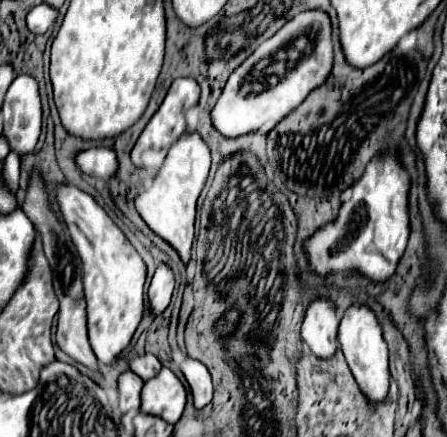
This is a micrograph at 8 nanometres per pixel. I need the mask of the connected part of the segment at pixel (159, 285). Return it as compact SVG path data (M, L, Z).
M157 263L157 271L149 285L149 301L151 301L153 313L159 315L165 311L165 307L171 301L173 283L175 283L175 275L173 275L171 267L167 263Z

